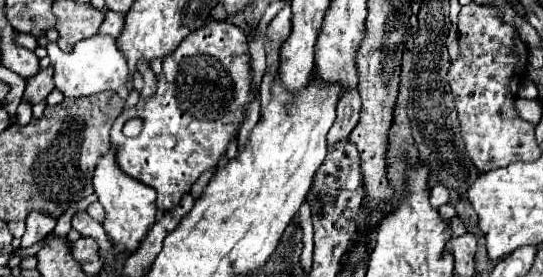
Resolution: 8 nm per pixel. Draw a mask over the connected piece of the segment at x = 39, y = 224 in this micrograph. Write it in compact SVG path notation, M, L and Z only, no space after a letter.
M38 212L30 214L26 218L26 232L22 236L20 248L30 248L32 244L44 240L54 230L54 226L56 226L56 220L54 218L44 216L44 214L38 214Z

